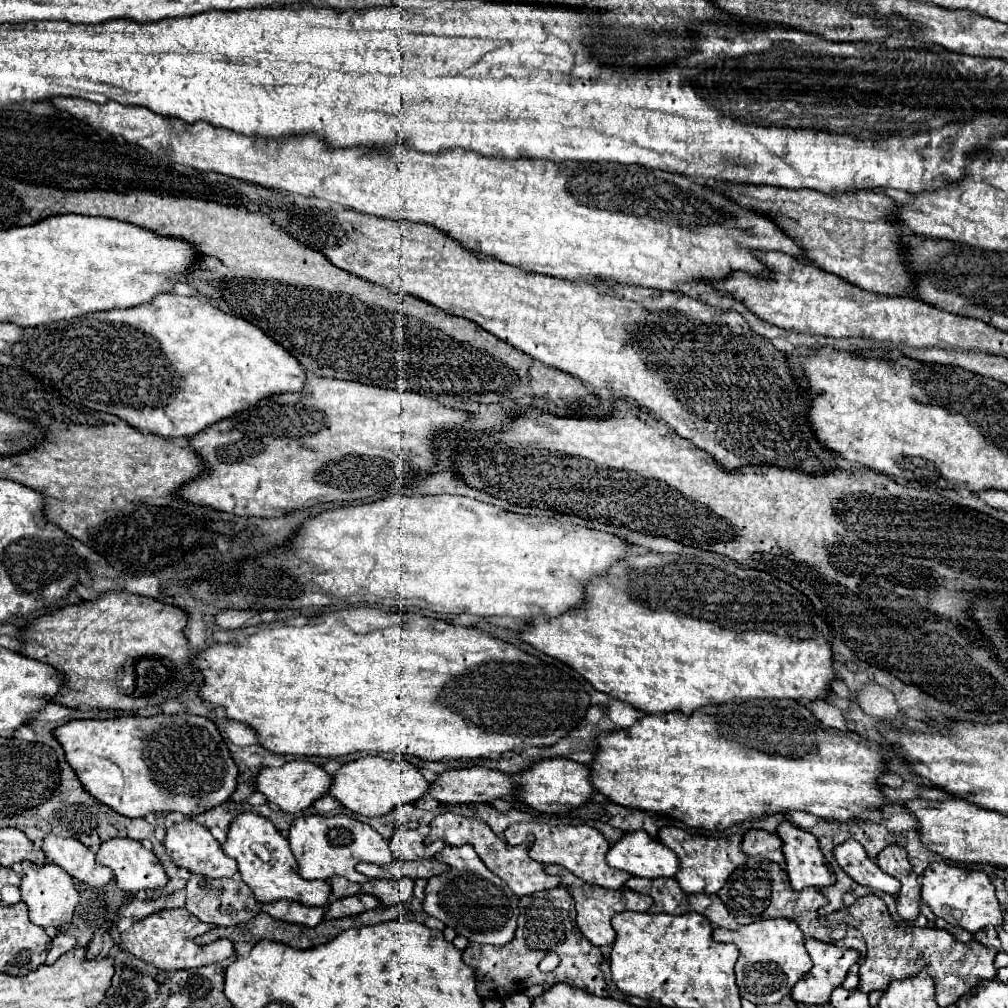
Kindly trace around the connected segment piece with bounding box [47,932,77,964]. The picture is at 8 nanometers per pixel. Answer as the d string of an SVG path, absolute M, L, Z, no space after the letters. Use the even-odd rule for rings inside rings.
M59 932L53 940L51 940L51 950L47 954L47 964L53 964L59 956L63 956L65 952L69 952L71 948L75 948L75 938L71 934L65 934L65 932Z

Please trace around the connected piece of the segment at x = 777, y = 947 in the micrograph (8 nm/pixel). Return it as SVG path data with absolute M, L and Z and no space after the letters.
M773 918L749 926L739 926L737 930L715 928L713 938L717 942L733 942L739 946L741 954L735 964L737 986L741 996L757 1006L781 1002L799 982L799 978L803 978L813 968L813 962L805 950L803 932L795 920Z

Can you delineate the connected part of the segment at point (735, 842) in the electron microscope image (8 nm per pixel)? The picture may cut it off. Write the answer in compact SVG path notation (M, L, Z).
M665 826L659 830L659 842L671 848L679 858L679 872L677 882L681 890L685 892L719 892L729 874L745 864L747 856L741 852L741 834L729 834L729 836L703 836L703 834L689 834L675 826Z

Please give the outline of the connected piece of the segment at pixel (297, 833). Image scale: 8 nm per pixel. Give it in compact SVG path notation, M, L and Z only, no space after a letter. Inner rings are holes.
M299 816L291 824L289 832L291 850L299 864L299 874L305 880L329 880L333 876L343 876L349 882L367 882L369 878L359 874L355 866L359 862L385 864L391 862L391 850L387 840L383 840L369 824L353 820L349 816Z

